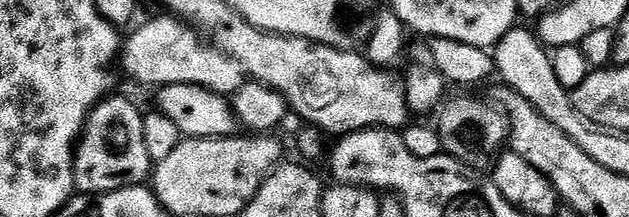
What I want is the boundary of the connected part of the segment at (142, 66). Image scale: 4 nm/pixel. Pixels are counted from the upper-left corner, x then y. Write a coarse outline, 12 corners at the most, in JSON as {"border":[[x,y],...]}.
{"border":[[175,16],[123,39],[122,63],[153,88],[235,95],[236,63]]}

